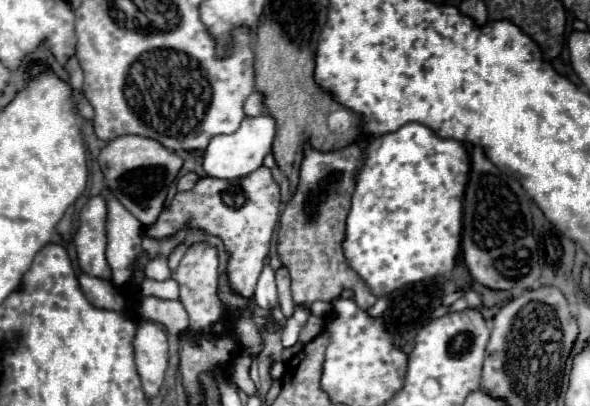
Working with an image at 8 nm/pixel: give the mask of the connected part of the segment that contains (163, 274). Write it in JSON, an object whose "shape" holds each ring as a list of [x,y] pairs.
{"shape":[[[159,256],[149,260],[149,264],[145,266],[145,276],[151,280],[167,280],[171,276],[171,270],[167,266],[167,258]]]}

